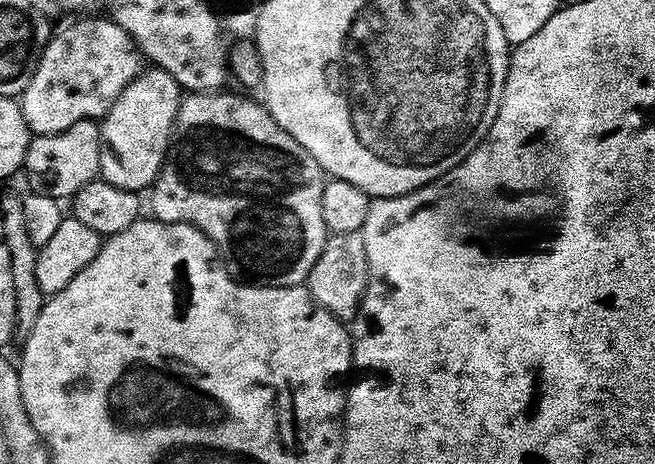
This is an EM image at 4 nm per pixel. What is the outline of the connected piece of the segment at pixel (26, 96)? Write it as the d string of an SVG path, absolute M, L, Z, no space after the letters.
M96 16L93 20L76 20L61 32L59 29L44 47L30 86L18 97L29 133L52 136L79 120L99 121L141 71L140 48L113 19Z

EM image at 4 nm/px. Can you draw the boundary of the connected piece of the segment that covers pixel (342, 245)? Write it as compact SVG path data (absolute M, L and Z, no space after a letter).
M363 231L350 234L331 234L318 254L318 262L310 270L306 281L308 293L316 299L334 318L351 322L360 309L360 299L368 285L366 270L366 242Z

